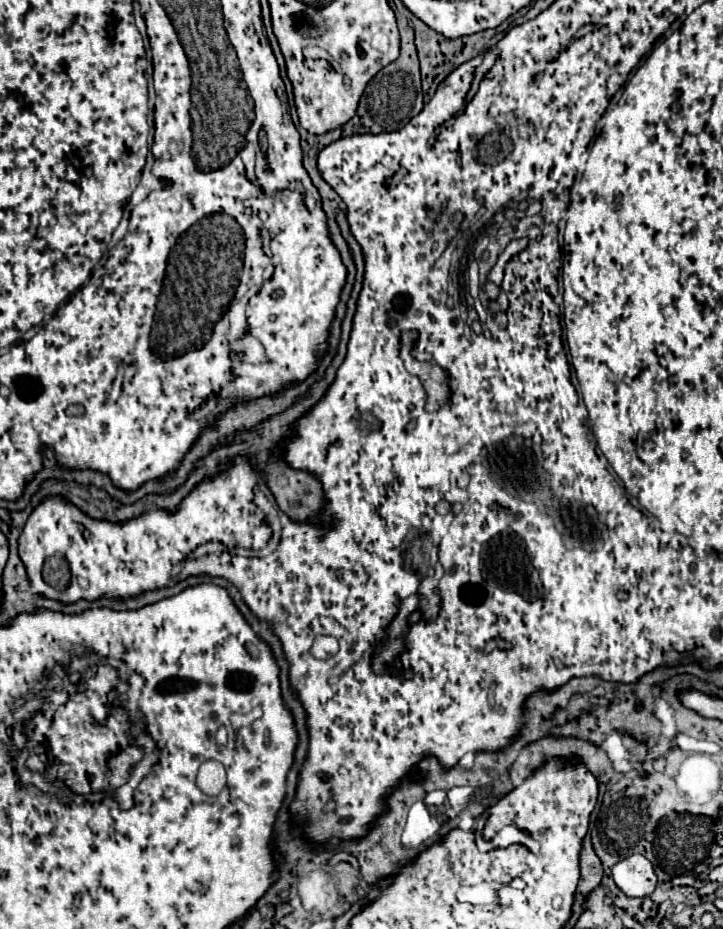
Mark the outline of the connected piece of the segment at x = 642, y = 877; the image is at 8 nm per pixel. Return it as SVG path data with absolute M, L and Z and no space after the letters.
M632 854L626 860L620 860L612 868L612 878L626 896L644 898L644 896L650 896L656 888L653 864L638 854Z

